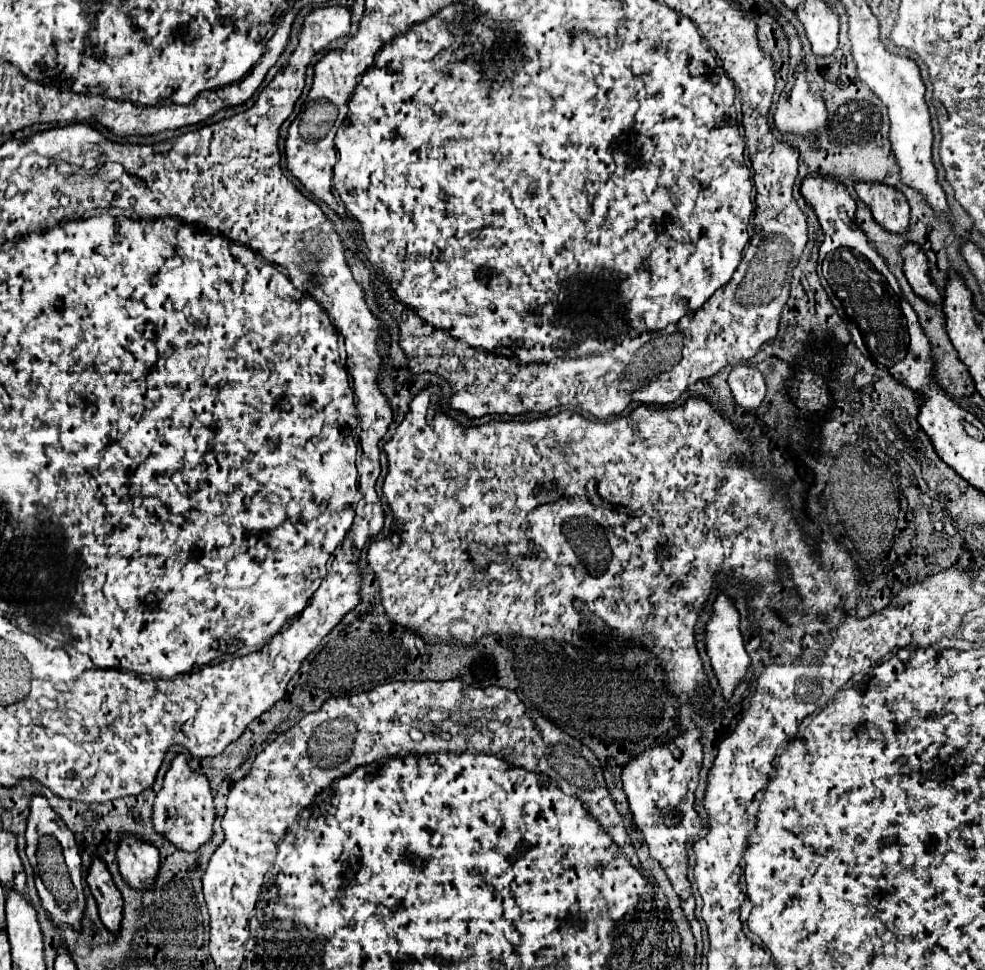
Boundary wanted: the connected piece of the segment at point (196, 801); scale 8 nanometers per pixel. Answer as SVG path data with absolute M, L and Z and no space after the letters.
M176 755L164 777L164 785L154 799L154 809L152 809L154 831L182 851L198 851L204 843L212 839L214 819L216 819L216 809L208 779L202 773L192 771L184 755Z

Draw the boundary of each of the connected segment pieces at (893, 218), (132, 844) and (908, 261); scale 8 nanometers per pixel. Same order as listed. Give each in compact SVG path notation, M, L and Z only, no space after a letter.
M858 181L854 189L858 197L872 209L874 219L884 229L898 235L904 235L908 231L910 207L902 191L876 181Z
M132 835L120 841L116 853L120 875L128 883L128 887L136 891L150 891L154 889L154 881L160 869L158 849L152 843L138 841Z
M906 243L900 247L900 255L904 259L904 275L908 283L912 285L914 293L930 303L942 303L940 293L936 291L936 285L928 271L928 259L922 253L922 249L914 243Z

